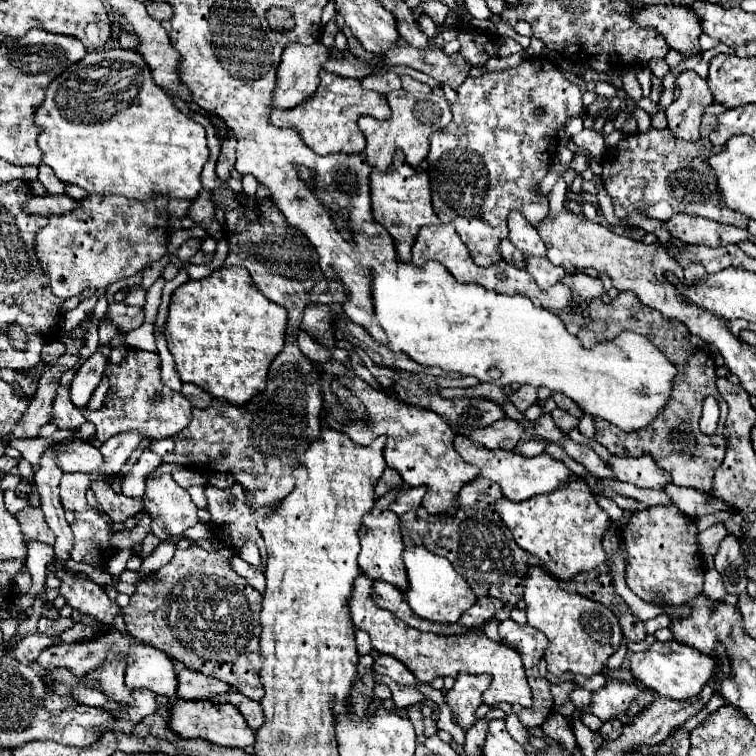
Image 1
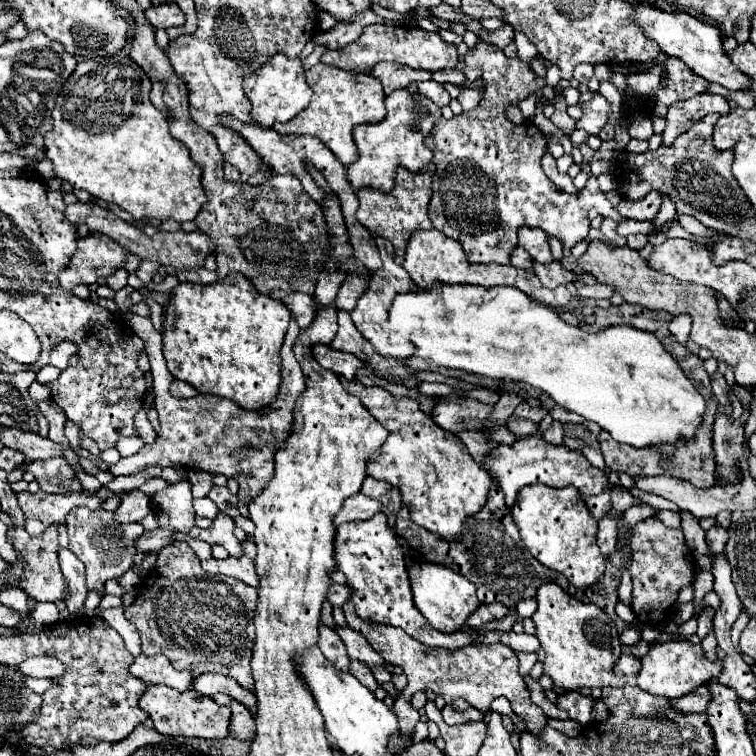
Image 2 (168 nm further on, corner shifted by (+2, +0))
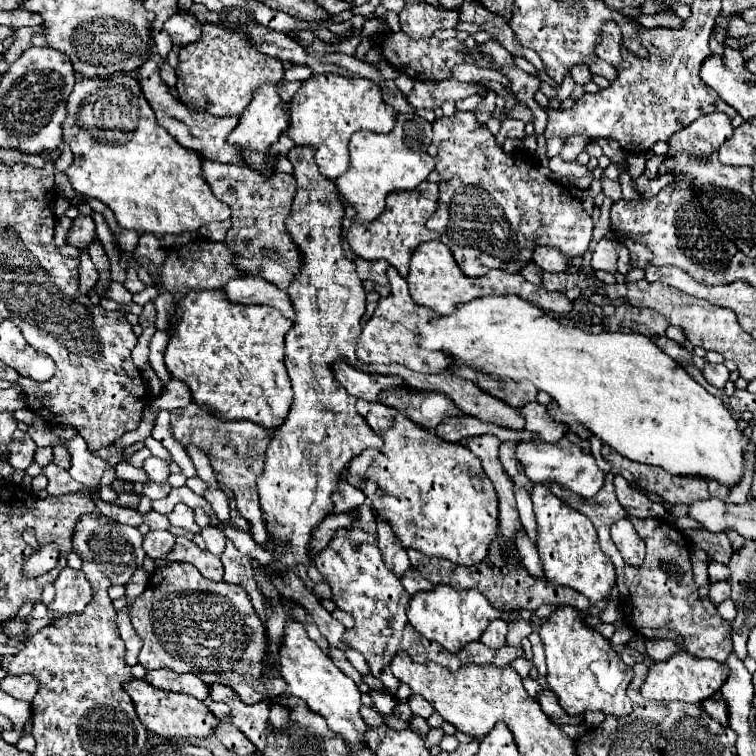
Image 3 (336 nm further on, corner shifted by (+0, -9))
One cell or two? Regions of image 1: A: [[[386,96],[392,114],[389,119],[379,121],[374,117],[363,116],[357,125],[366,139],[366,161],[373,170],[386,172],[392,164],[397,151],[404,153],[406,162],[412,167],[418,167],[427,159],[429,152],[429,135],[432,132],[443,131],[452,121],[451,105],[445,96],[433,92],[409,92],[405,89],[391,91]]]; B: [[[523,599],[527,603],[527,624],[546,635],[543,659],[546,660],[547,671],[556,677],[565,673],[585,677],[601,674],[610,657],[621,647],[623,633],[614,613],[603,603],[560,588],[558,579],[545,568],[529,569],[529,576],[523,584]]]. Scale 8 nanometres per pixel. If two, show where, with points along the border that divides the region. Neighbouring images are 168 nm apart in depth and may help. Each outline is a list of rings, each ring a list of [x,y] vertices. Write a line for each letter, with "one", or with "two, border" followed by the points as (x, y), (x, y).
A: one
B: one

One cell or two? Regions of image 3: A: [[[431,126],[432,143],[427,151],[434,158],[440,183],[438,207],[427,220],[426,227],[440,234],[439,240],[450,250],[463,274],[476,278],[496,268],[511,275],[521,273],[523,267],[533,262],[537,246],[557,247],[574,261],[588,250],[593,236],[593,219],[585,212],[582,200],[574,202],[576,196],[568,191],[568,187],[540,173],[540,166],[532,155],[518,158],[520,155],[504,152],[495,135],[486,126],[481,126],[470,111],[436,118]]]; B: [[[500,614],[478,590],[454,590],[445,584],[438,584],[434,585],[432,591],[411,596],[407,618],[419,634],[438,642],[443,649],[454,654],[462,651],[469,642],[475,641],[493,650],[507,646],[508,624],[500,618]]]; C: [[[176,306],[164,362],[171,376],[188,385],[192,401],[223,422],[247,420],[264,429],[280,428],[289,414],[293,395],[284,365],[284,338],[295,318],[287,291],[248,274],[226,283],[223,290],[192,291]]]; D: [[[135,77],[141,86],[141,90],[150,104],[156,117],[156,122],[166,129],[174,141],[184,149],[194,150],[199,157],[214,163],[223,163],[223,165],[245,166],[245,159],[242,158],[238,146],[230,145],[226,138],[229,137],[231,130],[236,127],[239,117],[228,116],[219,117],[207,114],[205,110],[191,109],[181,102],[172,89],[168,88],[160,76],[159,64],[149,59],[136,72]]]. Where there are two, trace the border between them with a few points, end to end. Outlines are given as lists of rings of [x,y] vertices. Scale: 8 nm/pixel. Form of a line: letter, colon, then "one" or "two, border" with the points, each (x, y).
A: one
B: two, border (499, 617), (495, 618), (486, 627), (479, 640)
C: two, border (223, 290), (225, 296), (234, 303), (273, 306), (292, 321)
D: one

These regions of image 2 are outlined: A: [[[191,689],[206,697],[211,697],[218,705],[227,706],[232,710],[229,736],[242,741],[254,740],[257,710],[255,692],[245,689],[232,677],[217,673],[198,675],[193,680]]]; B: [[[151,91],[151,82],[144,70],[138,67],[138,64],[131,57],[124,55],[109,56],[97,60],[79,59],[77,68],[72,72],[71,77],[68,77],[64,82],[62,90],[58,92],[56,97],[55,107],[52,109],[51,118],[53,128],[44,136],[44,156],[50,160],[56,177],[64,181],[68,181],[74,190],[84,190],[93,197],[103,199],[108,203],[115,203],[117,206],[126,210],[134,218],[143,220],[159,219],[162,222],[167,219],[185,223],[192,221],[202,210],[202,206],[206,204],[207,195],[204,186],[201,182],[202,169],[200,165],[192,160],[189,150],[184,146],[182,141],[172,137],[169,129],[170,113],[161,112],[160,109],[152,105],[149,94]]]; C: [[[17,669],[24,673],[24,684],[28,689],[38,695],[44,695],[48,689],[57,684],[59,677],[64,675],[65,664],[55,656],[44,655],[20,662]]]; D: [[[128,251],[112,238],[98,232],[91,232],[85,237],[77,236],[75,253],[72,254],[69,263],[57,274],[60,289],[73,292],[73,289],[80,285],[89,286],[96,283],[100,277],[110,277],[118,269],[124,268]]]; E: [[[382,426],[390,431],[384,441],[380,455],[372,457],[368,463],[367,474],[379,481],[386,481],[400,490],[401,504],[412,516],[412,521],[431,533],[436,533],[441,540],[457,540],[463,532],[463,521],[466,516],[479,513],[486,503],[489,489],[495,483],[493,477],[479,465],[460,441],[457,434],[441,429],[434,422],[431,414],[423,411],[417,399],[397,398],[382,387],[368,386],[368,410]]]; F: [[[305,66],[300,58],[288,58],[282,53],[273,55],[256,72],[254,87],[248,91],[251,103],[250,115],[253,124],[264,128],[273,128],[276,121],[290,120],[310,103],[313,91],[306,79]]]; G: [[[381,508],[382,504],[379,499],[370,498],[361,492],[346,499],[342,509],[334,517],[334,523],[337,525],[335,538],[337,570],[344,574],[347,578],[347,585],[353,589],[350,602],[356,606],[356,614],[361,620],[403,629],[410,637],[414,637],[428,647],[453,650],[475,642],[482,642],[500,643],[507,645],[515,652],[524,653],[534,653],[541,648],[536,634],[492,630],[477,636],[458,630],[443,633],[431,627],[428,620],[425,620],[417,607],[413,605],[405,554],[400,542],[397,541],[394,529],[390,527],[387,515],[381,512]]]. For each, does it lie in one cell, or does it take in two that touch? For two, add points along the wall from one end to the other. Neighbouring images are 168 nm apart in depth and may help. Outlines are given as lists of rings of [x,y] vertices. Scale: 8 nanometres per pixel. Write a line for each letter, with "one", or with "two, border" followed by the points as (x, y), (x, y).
A: two, border (212, 697), (217, 692), (228, 694), (241, 702), (254, 714)
B: one
C: two, border (25, 676), (52, 677), (57, 679)
D: one
E: one
F: one
G: two, border (380, 512), (376, 512), (370, 518), (346, 521), (337, 526)

